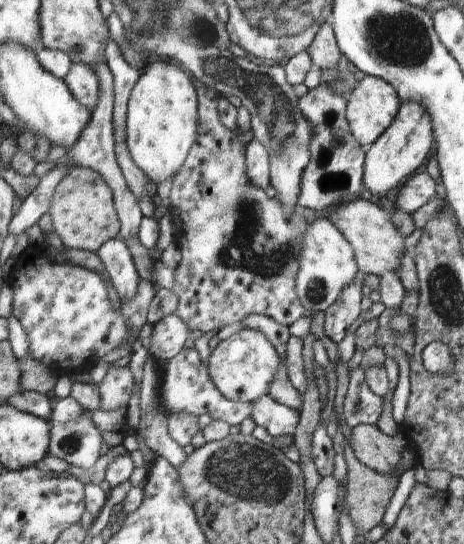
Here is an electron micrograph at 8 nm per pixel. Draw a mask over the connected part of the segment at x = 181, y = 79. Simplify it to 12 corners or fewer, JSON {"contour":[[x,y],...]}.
{"contour":[[167,59],[140,71],[127,149],[149,182],[197,141],[197,89]]}

